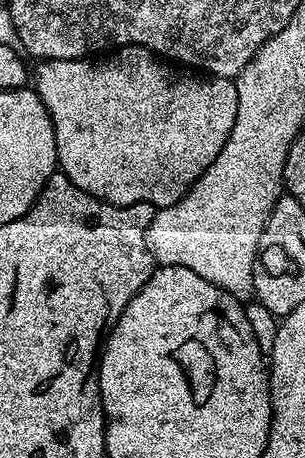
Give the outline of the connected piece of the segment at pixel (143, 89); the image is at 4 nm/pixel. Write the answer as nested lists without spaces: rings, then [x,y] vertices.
[[[120,47],[106,57],[45,59],[36,67],[39,68],[33,71],[33,89],[39,94],[40,101],[45,105],[55,130],[55,157],[58,170],[67,175],[69,181],[73,181],[73,185],[77,185],[77,189],[98,199],[103,199],[106,203],[112,203],[115,207],[147,203],[150,207],[158,209],[181,201],[181,197],[185,197],[185,193],[199,180],[201,173],[205,173],[205,169],[209,169],[209,165],[213,165],[217,153],[221,153],[225,141],[229,141],[229,133],[233,133],[233,121],[237,121],[235,79],[226,79],[220,75],[206,73],[188,73],[186,70],[164,61],[154,51],[144,47]]]

